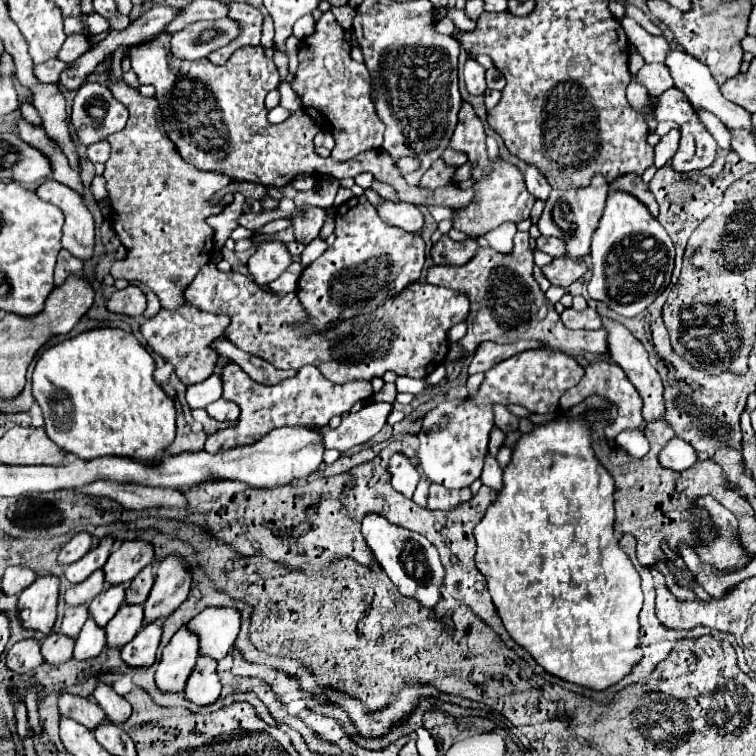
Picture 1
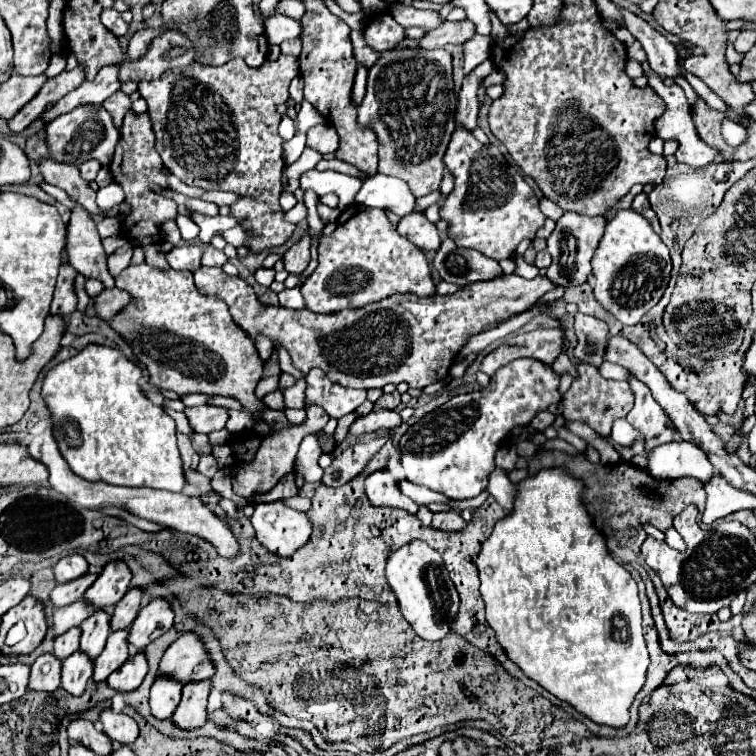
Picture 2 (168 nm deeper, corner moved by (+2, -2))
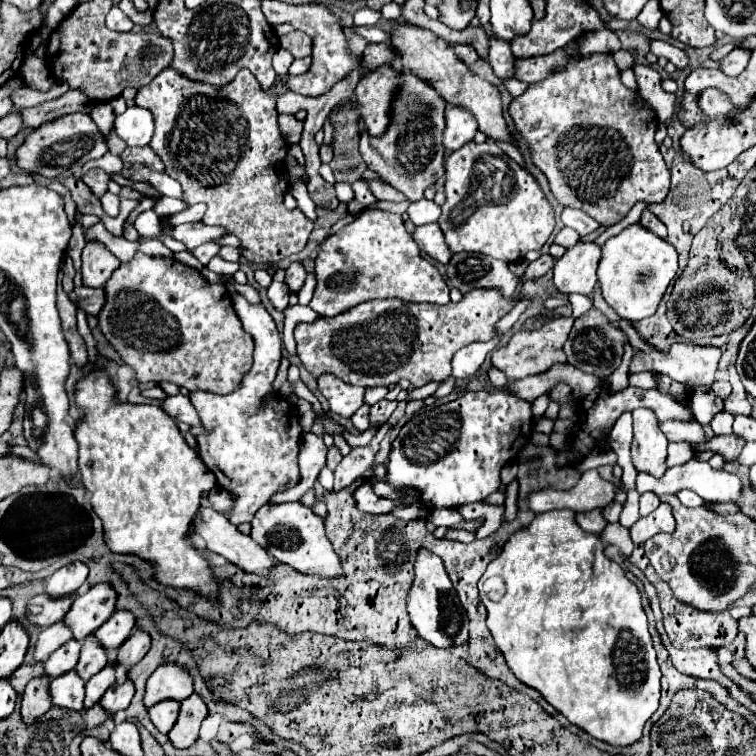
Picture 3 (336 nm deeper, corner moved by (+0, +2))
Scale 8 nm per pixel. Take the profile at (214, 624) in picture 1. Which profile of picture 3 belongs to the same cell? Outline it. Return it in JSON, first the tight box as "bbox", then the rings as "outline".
{"bbox":[143,663,195,707],"outline":[[[167,663],[167,665],[161,665],[161,669],[155,669],[147,679],[147,691],[145,691],[143,703],[151,707],[163,699],[183,701],[193,691],[195,691],[193,677],[189,669],[179,663]]]}

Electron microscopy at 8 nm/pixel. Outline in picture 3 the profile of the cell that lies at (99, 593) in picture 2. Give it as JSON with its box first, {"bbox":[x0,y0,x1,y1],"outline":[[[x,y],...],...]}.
{"bbox":[65,583,117,639],"outline":[[[97,583],[89,591],[75,599],[69,613],[65,615],[67,625],[73,631],[75,639],[85,639],[91,631],[99,629],[105,623],[117,603],[117,591],[109,583]]]}

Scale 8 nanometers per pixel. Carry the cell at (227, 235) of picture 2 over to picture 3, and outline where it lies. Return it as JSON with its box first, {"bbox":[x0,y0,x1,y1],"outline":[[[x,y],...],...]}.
{"bbox":[167,223,229,249],"outline":[[[187,223],[187,225],[173,227],[167,235],[181,241],[187,249],[195,249],[195,247],[199,247],[203,243],[227,237],[229,231],[225,231],[223,227],[209,227],[205,223]]]}

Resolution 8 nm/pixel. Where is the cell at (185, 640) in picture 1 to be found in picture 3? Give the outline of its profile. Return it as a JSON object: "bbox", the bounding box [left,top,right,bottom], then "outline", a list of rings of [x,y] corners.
{"bbox":[149,699,179,733],"outline":[[[173,699],[159,701],[157,705],[153,705],[153,707],[149,709],[149,717],[151,717],[153,725],[155,725],[161,733],[169,733],[169,729],[173,727],[177,715],[179,715],[179,703],[173,701]]]}

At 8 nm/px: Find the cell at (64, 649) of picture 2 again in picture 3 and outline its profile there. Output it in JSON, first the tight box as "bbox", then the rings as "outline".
{"bbox":[45,639,81,679],"outline":[[[69,639],[65,645],[61,645],[57,651],[49,655],[45,661],[45,673],[53,679],[59,677],[61,673],[67,673],[73,669],[79,661],[79,651],[81,651],[81,641],[79,639]]]}

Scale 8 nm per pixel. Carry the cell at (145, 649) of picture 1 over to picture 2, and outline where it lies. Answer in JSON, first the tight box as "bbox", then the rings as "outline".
{"bbox":[107,653,147,693],"outline":[[[137,653],[133,661],[127,661],[123,665],[123,669],[117,669],[115,673],[109,675],[107,679],[107,685],[115,691],[121,691],[121,693],[127,693],[127,691],[133,691],[137,689],[143,679],[147,675],[147,661],[145,661],[145,655],[143,653]]]}

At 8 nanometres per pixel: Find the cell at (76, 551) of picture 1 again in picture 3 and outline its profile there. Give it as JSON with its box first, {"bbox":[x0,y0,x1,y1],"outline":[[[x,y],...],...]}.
{"bbox":[47,561,89,597],"outline":[[[75,561],[75,563],[69,563],[61,569],[57,569],[49,579],[47,579],[47,593],[51,597],[61,597],[61,595],[67,595],[67,593],[75,593],[85,581],[87,581],[87,573],[89,573],[89,567],[81,561]]]}

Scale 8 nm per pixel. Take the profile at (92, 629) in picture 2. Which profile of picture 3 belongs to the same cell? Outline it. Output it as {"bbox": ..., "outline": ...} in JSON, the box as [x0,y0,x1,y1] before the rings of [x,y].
{"bbox":[75,633,109,681],"outline":[[[89,633],[89,635],[83,639],[81,657],[79,657],[79,663],[77,663],[77,667],[75,667],[77,673],[81,673],[81,677],[87,681],[87,679],[91,679],[97,671],[101,671],[107,661],[109,661],[107,651],[101,649],[95,633]]]}

